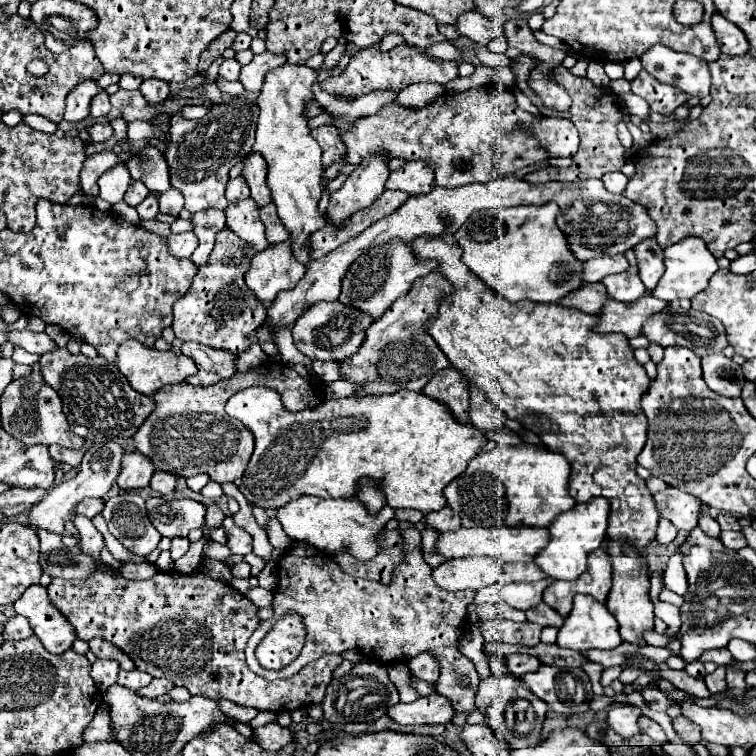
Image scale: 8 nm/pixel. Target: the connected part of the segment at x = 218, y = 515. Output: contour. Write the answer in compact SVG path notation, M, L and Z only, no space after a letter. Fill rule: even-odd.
M216 504L208 506L206 518L204 518L204 526L202 526L202 532L204 532L202 538L208 540L208 538L210 538L210 532L212 532L214 528L220 528L220 526L222 526L222 520L224 520L224 512L222 512Z

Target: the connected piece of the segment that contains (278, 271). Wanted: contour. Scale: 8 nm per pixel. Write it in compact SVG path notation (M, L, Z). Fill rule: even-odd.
M280 242L254 254L244 280L256 298L268 308L282 290L294 288L306 268L292 256L292 242Z

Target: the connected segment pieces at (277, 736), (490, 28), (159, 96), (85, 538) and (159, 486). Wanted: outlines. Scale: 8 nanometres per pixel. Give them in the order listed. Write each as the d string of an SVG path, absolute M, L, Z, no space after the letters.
M272 722L272 724L266 724L262 728L256 728L254 732L256 732L256 742L264 750L270 750L270 752L278 752L284 744L288 744L292 740L290 728L284 728L278 722Z
M478 10L474 12L464 12L458 22L456 22L458 30L462 36L470 38L476 44L488 44L490 40L494 40L496 36L500 36L500 28L494 28L494 22L488 20L486 16L482 16Z
M148 78L142 82L140 86L142 96L150 102L150 104L162 104L164 100L170 98L170 86L164 80L156 80L156 78Z
M76 516L72 522L74 522L76 530L78 530L78 536L80 536L80 542L78 544L80 544L82 552L98 558L104 540L102 540L102 534L94 528L92 520L88 520L86 516Z
M154 472L152 480L150 480L150 488L156 490L158 494L170 494L176 486L176 476L168 474L168 472Z

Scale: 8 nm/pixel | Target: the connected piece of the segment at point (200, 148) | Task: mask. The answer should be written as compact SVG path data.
M244 96L216 104L202 120L184 120L178 114L172 116L166 160L170 166L170 182L184 194L184 208L188 212L194 214L208 208L224 210L228 206L228 200L224 196L228 170L252 152L256 116L258 106Z

